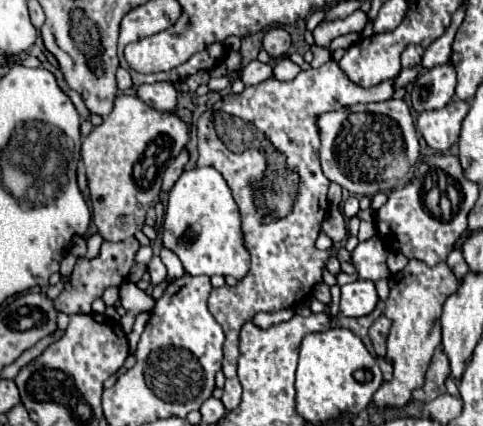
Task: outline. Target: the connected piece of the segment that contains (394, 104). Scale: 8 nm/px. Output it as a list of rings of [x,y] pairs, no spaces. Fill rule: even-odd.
[[[388,99],[382,103],[368,103],[362,105],[362,113],[352,113],[350,109],[336,109],[322,113],[318,117],[318,133],[320,133],[320,161],[324,175],[338,183],[340,187],[348,189],[352,195],[368,195],[374,193],[390,193],[396,187],[404,187],[412,179],[412,167],[420,155],[420,141],[418,131],[410,113],[410,107],[404,99]]]

